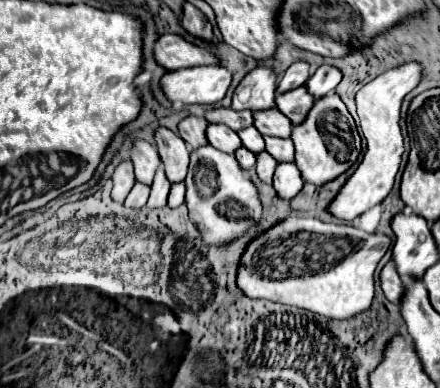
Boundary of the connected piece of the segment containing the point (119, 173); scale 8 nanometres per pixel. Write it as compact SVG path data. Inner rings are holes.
M123 161L119 163L119 167L113 173L113 191L111 191L111 199L117 203L123 203L125 197L129 195L129 191L135 185L135 173L133 173L133 163L131 161Z

